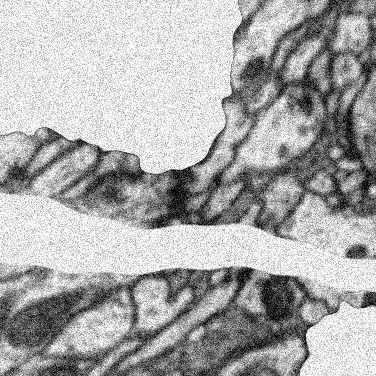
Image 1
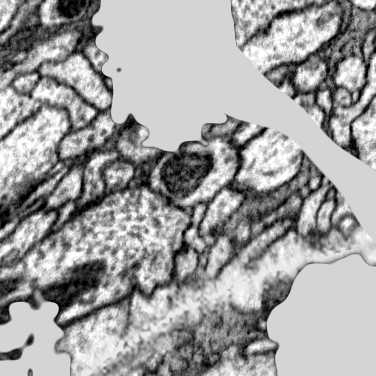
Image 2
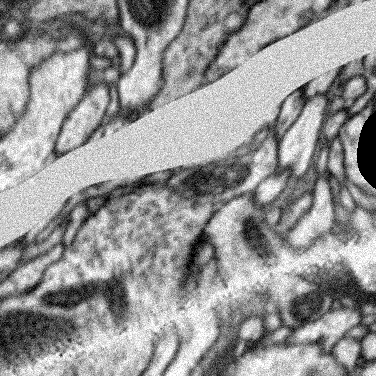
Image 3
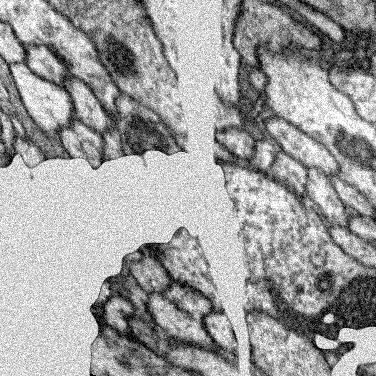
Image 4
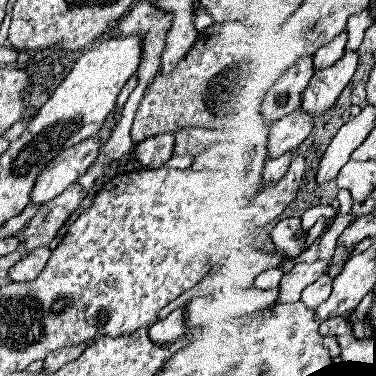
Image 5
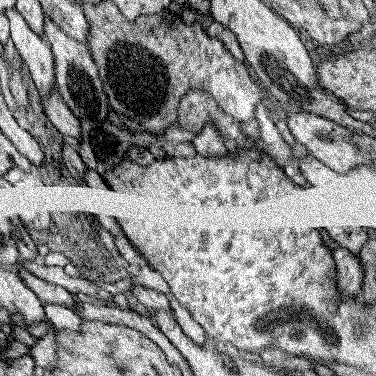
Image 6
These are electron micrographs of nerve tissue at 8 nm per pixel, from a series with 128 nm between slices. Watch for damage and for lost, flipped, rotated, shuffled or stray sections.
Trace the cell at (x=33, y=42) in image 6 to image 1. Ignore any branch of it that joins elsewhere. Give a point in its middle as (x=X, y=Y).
(x=291, y=127)

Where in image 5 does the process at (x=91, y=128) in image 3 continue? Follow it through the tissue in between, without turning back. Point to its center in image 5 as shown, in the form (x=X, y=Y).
(x=52, y=183)

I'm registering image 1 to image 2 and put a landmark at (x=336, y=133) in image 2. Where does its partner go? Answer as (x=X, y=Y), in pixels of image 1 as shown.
(x=338, y=127)

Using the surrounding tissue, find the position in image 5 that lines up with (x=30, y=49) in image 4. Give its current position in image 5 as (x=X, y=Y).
(x=323, y=53)

